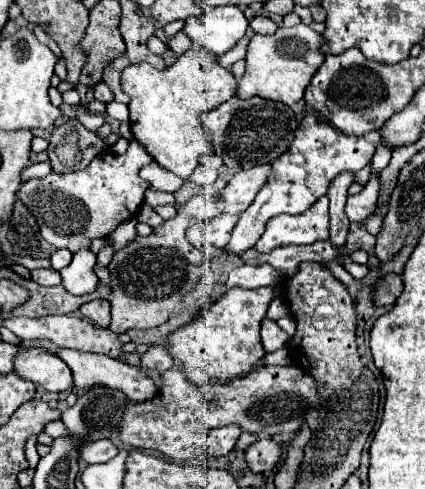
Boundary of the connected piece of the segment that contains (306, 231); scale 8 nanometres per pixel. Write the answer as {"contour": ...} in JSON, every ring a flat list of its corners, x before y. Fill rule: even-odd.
{"contour":[[323,196,315,206,305,210,301,216,289,216,279,214,279,218,271,218,267,222,267,228,259,242,255,244,255,250,269,252,279,246,305,246,315,244,319,240,327,240,329,230,329,198]]}

